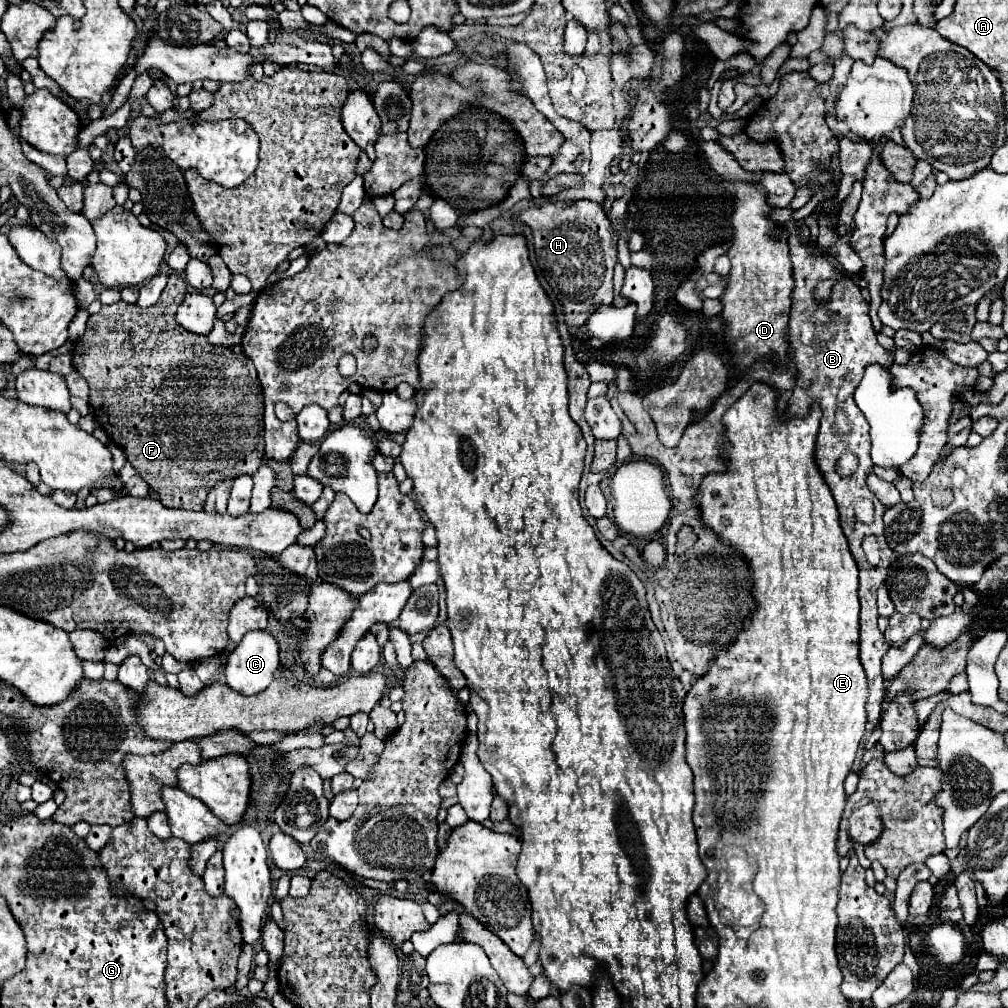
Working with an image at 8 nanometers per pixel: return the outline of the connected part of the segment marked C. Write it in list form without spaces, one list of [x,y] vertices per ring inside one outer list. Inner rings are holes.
[[[251,631],[241,639],[241,643],[235,647],[235,651],[229,655],[225,665],[225,679],[227,685],[241,695],[257,695],[267,689],[267,685],[275,679],[279,669],[279,647],[277,639],[269,635],[267,631]]]

